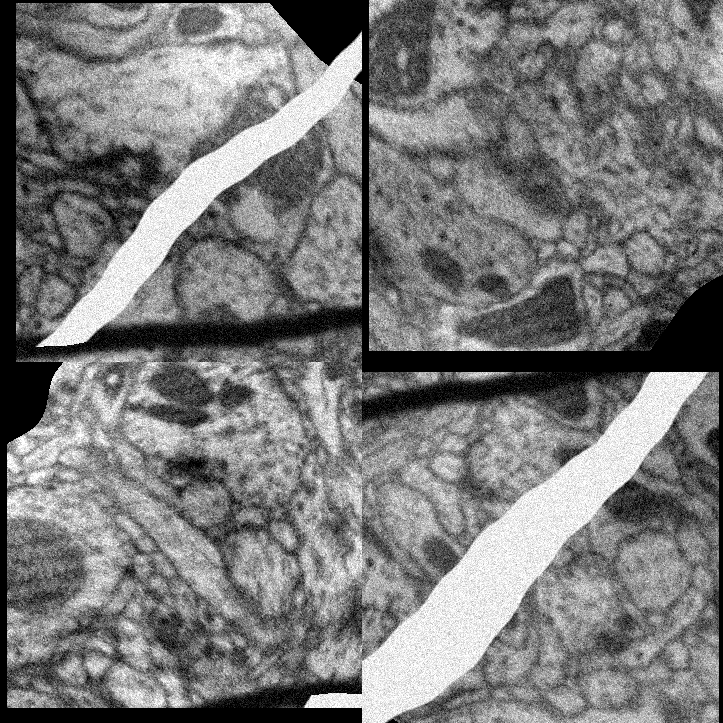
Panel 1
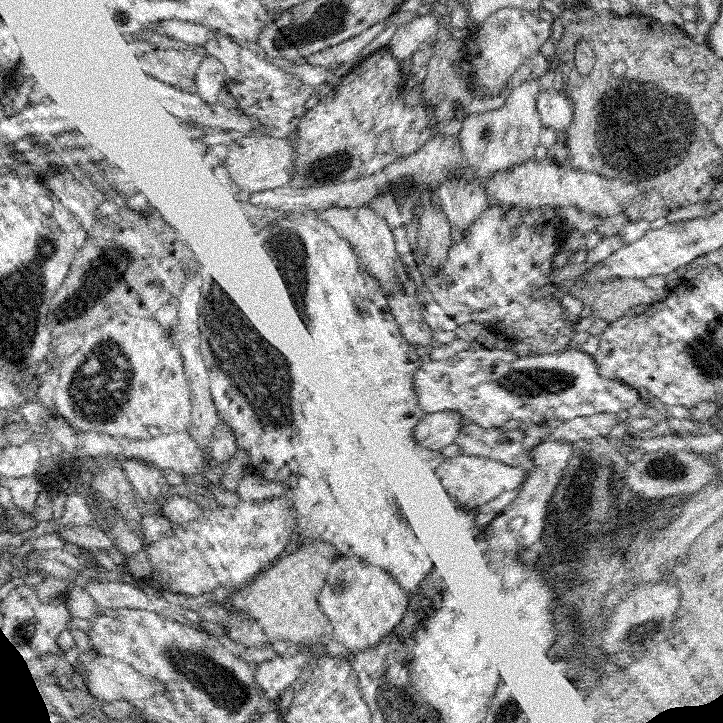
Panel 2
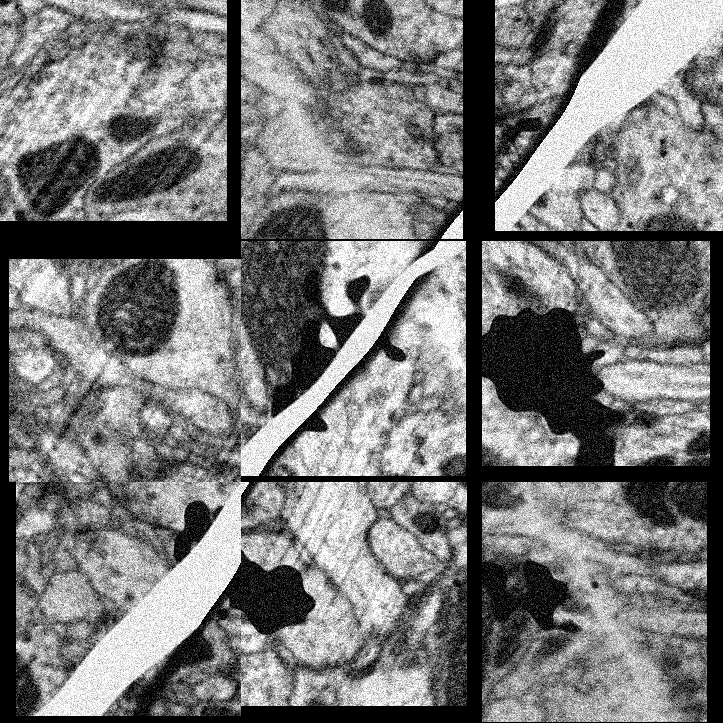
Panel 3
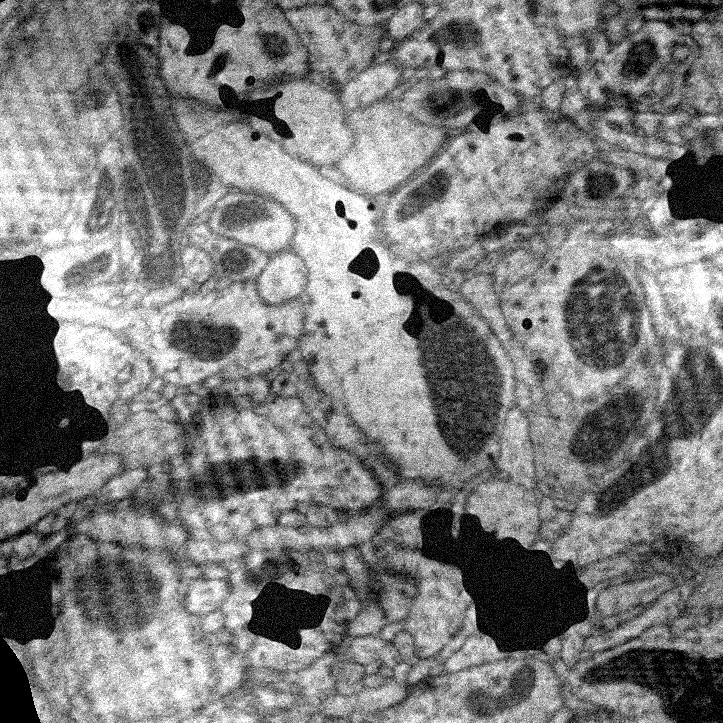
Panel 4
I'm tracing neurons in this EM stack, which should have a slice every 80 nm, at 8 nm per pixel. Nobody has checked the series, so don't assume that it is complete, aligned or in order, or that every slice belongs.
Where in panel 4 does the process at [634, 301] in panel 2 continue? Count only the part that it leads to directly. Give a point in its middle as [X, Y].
[142, 440]

